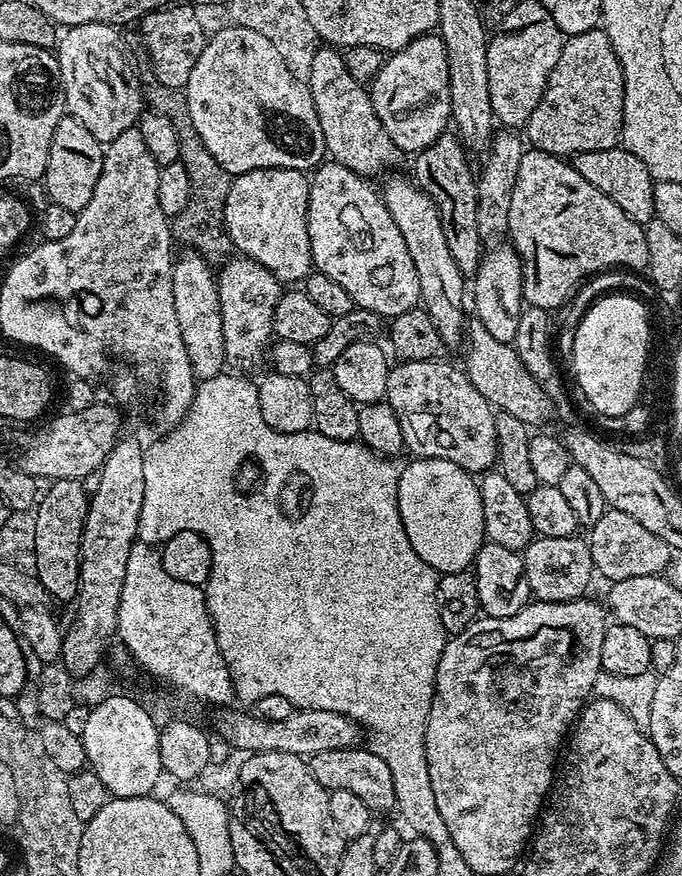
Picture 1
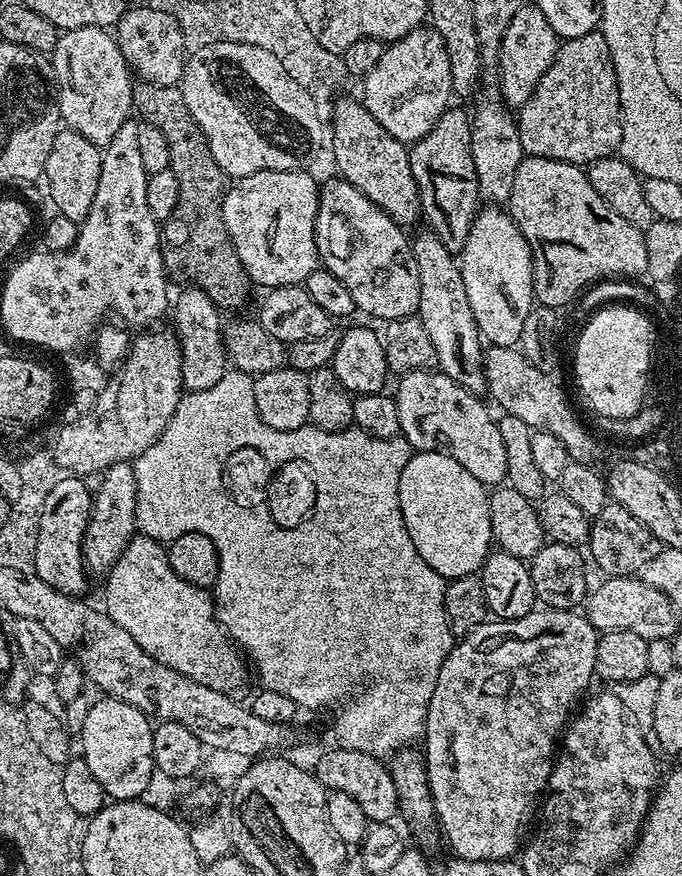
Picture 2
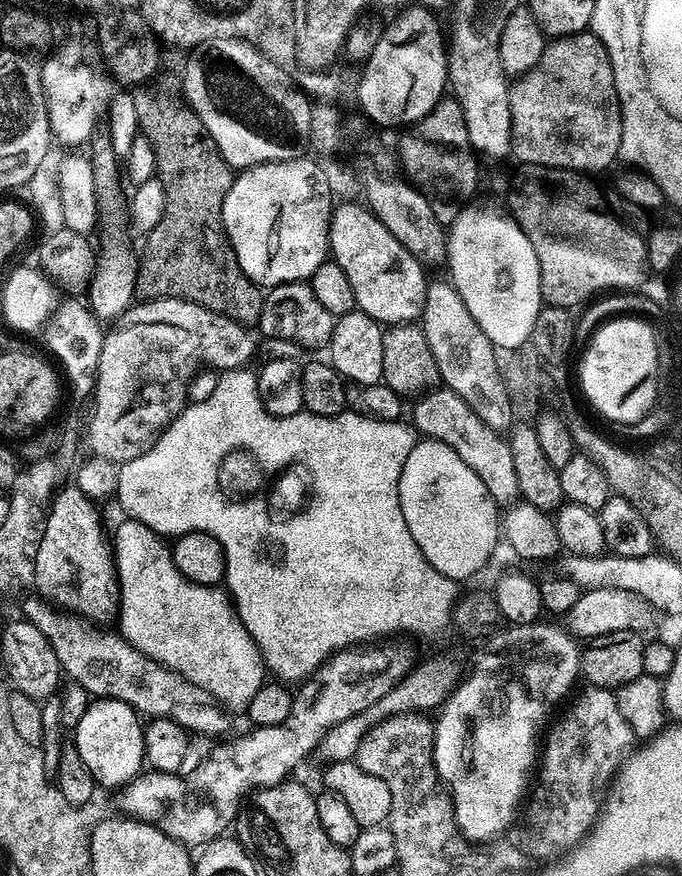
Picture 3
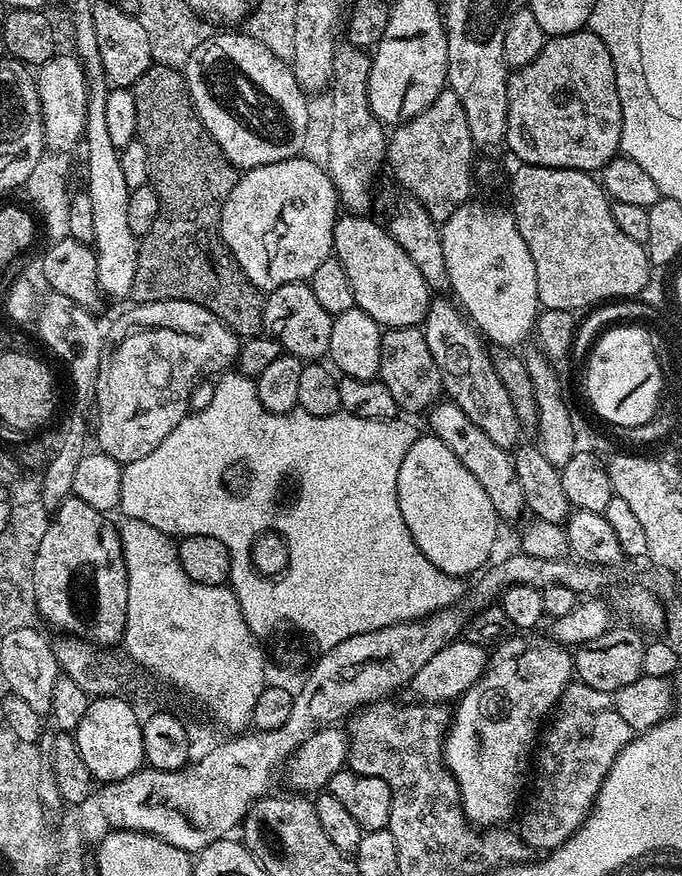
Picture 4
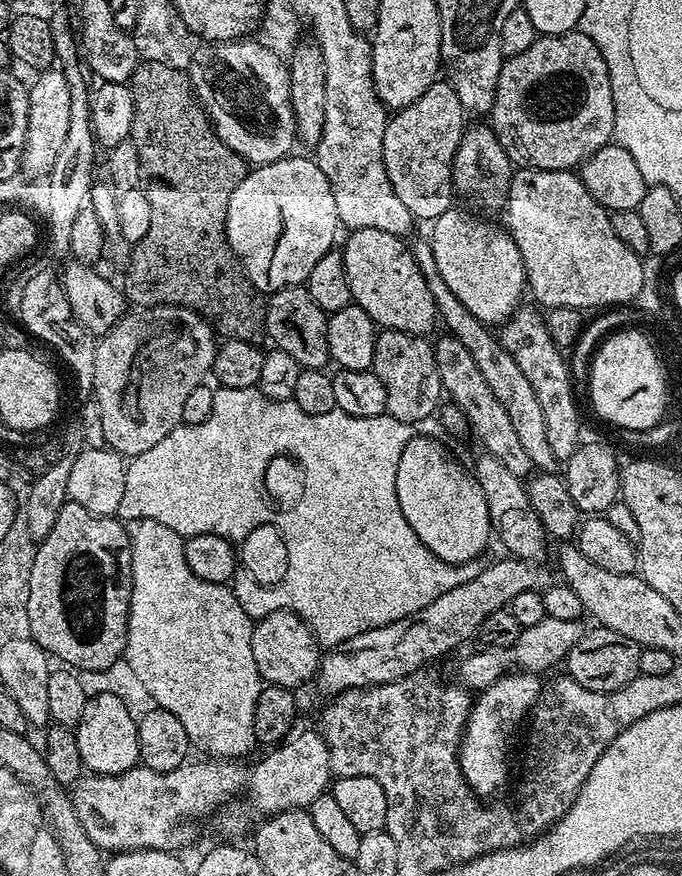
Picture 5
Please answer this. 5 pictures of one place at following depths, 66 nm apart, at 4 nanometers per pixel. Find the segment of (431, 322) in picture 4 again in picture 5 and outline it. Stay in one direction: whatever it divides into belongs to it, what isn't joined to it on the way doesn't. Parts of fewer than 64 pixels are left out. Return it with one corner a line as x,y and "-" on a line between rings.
449,334
442,335
439,341
435,341
436,361
438,362
439,378
443,382
445,393
453,399
453,405
460,409
464,417
469,422
471,431
475,432
479,440
482,441
483,448
490,456
498,458
500,462
515,476
524,478
532,471
533,466
530,458
527,457
526,450
523,449
522,442
519,441
518,433
514,425
511,424
510,414
502,406
501,400
496,396
496,392
490,389
486,383
486,378
478,369
474,358
470,356
470,350
462,346

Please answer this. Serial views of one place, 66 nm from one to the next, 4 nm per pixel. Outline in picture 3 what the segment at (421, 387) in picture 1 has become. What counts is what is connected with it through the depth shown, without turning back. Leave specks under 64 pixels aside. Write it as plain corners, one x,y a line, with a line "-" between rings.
445,386
428,390
417,400
420,401
410,408
410,424
421,437
450,446
451,450
478,474
498,505
507,505
519,497
518,478
514,474
514,457
510,455
507,439
499,431
482,422
482,418
478,418
458,394

